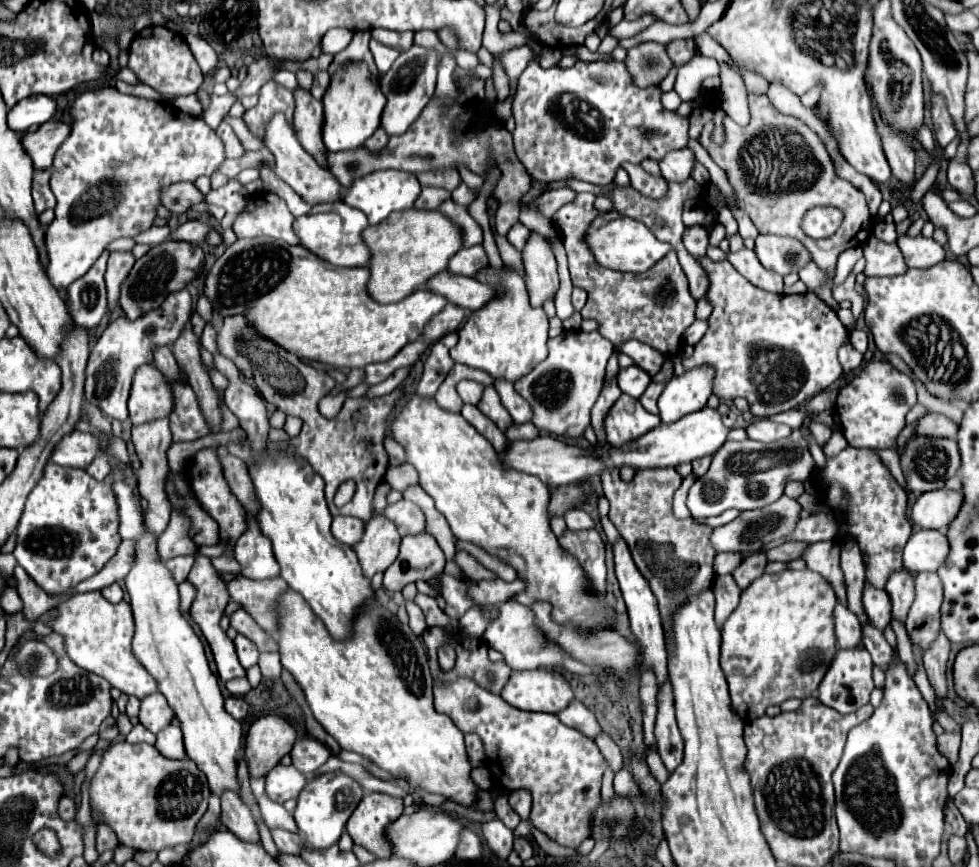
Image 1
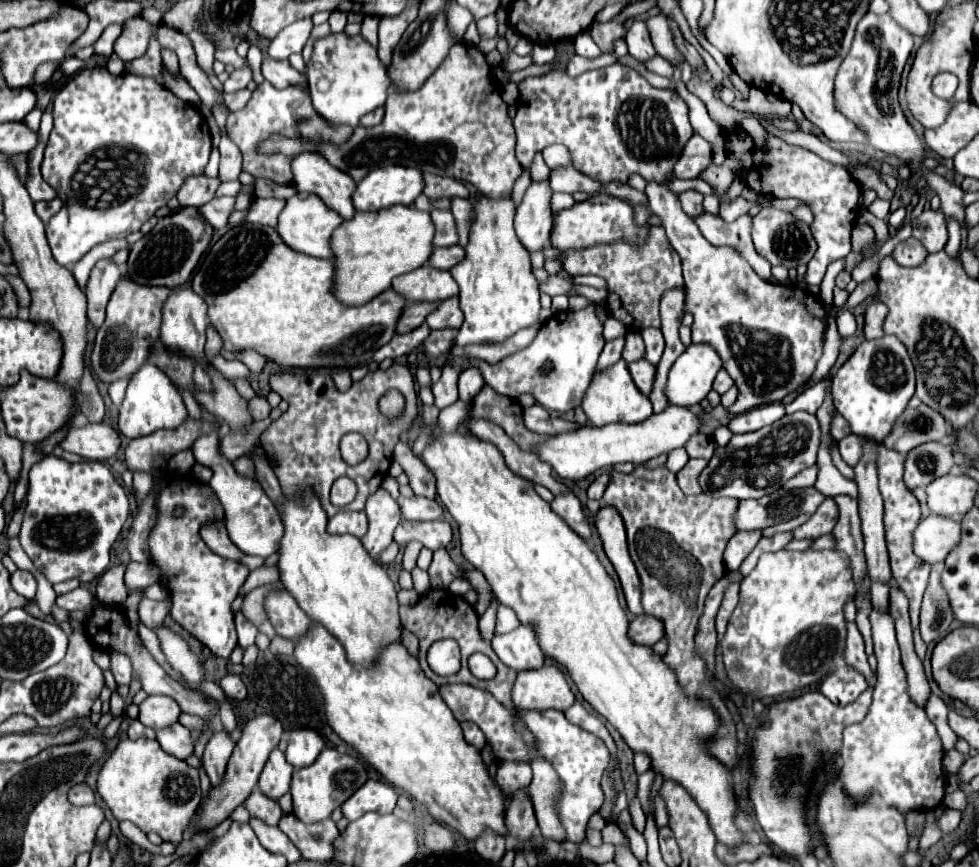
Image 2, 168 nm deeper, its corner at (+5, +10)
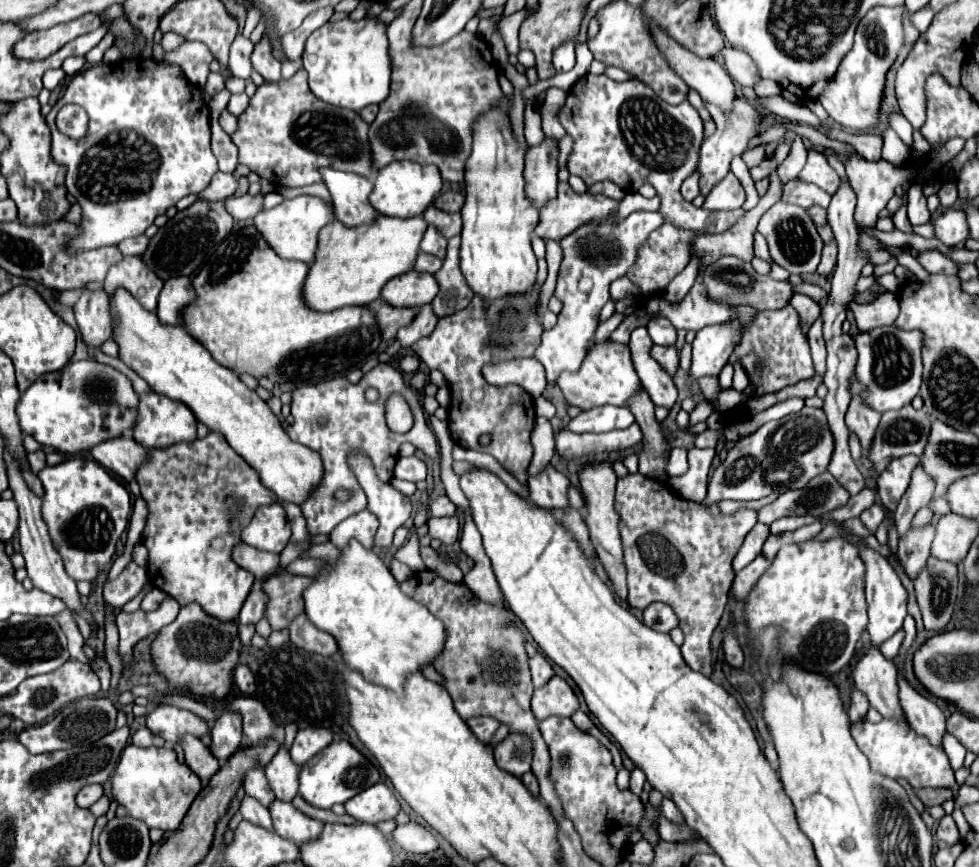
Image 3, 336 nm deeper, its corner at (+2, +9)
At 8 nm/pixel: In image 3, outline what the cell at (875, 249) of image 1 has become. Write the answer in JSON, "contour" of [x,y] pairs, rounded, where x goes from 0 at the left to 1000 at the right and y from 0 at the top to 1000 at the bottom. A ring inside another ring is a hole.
{"contour":[[[944,290],[944,292],[940,292],[938,301],[948,315],[964,315],[964,317],[979,315],[979,310],[977,310],[979,303],[974,303],[970,296],[966,296],[960,290]]]}

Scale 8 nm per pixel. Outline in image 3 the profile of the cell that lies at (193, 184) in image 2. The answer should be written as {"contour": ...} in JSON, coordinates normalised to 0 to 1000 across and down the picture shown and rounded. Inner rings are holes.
{"contour":[[[223,197],[215,211],[215,216],[204,223],[204,230],[210,230],[210,232],[223,232],[223,230],[231,230],[235,225],[239,225],[239,220],[243,218],[243,206],[239,202],[233,202],[233,200],[227,200]]]}

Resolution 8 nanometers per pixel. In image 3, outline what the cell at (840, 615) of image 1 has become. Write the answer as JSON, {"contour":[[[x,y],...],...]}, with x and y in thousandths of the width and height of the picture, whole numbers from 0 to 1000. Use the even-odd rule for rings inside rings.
{"contour":[[[889,749],[872,769],[872,788],[885,799],[889,813],[903,827],[915,827],[923,832],[915,795],[915,769],[897,749]]]}

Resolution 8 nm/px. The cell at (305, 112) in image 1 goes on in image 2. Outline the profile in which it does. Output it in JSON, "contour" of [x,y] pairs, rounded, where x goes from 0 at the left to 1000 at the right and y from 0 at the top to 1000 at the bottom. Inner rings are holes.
{"contour":[[[271,67],[269,76],[267,76],[267,83],[269,83],[271,92],[275,92],[279,99],[307,99],[307,101],[314,104],[312,85],[297,78],[295,69]]]}

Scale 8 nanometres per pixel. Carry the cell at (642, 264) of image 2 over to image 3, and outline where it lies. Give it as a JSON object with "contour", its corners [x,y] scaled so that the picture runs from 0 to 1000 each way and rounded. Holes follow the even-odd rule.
{"contour":[[[678,257],[674,264],[670,264],[662,278],[654,285],[652,299],[646,306],[646,310],[639,315],[639,319],[650,326],[656,336],[656,340],[670,340],[676,331],[680,331],[705,301],[705,285],[707,285],[707,273],[713,269],[705,269],[703,264],[688,262],[684,257]]]}

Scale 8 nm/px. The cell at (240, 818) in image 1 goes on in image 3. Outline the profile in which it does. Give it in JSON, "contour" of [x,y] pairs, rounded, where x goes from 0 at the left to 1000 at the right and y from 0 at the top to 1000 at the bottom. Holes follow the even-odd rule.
{"contour":[[[229,820],[217,839],[217,869],[227,880],[245,862],[247,855],[247,832],[245,822]]]}

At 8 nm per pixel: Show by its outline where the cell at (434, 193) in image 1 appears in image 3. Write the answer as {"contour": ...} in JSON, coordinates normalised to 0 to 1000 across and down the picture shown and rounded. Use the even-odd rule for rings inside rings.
{"contour":[[[439,236],[439,239],[433,243],[431,250],[433,250],[433,255],[435,255],[437,260],[443,260],[456,276],[466,273],[466,271],[470,271],[470,266],[472,266],[470,246],[456,246],[456,243],[443,241],[443,236]]]}

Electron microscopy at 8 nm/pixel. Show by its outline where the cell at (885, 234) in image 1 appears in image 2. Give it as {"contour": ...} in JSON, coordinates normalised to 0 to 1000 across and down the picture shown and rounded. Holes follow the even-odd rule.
{"contour":[[[896,228],[896,231],[894,231],[890,238],[888,238],[888,245],[890,245],[890,247],[894,247],[896,251],[904,254],[904,251],[908,249],[908,233],[906,233],[906,231]]]}

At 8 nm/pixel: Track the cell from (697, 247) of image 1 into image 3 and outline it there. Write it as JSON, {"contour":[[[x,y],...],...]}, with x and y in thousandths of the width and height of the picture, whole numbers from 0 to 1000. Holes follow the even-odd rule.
{"contour":[[[709,197],[699,211],[697,211],[697,227],[701,232],[707,232],[711,225],[715,225],[715,218],[713,218],[713,206],[715,206],[715,200]]]}

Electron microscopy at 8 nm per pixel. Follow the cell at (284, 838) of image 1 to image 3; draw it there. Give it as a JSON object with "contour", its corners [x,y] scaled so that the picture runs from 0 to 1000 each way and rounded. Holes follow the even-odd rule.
{"contour":[[[261,880],[253,892],[251,892],[251,901],[249,901],[249,910],[253,917],[261,919],[268,928],[276,928],[280,924],[280,915],[270,896],[270,887],[266,880]]]}

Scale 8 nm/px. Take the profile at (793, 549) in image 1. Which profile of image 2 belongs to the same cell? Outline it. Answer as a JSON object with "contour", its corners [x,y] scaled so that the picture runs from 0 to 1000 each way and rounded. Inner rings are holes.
{"contour":[[[845,574],[837,586],[835,591],[828,595],[826,602],[822,602],[820,607],[812,609],[808,616],[812,623],[832,623],[837,618],[843,618],[843,616],[849,616],[851,607],[855,604],[855,581],[851,574]]]}

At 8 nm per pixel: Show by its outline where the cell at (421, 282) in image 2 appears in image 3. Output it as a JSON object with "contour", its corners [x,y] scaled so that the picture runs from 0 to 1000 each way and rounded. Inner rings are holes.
{"contour":[[[417,313],[400,324],[396,324],[390,333],[390,345],[396,352],[402,354],[419,354],[427,356],[435,349],[439,349],[447,338],[447,326],[443,317],[439,315],[427,315],[427,313]]]}

